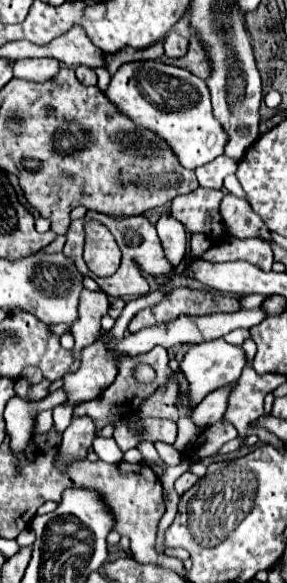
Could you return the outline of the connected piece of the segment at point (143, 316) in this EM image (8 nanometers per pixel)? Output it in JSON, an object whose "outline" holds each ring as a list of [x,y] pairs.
{"outline":[[[172,289],[170,295],[158,307],[138,311],[130,321],[130,333],[138,333],[144,327],[154,327],[158,323],[168,323],[178,315],[212,315],[218,311],[238,311],[238,301],[230,295],[192,291],[192,289]]]}

